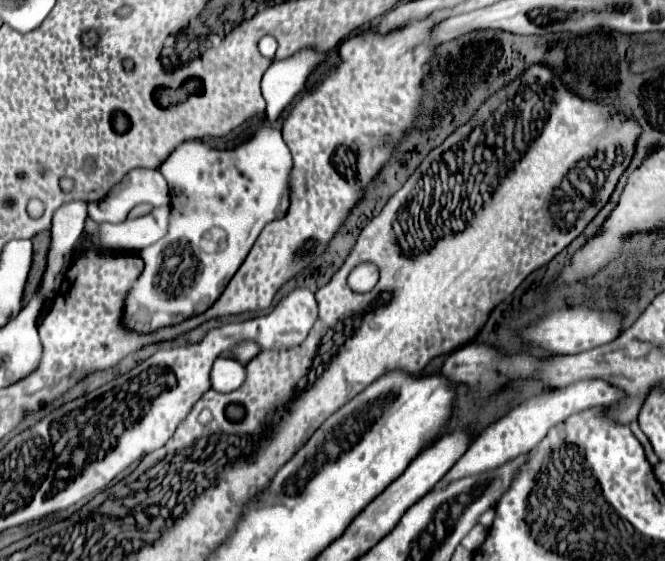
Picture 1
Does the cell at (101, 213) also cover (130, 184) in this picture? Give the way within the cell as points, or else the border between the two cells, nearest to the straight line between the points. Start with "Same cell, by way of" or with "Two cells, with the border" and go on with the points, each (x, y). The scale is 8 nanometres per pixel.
Same cell, by way of (103, 214)

